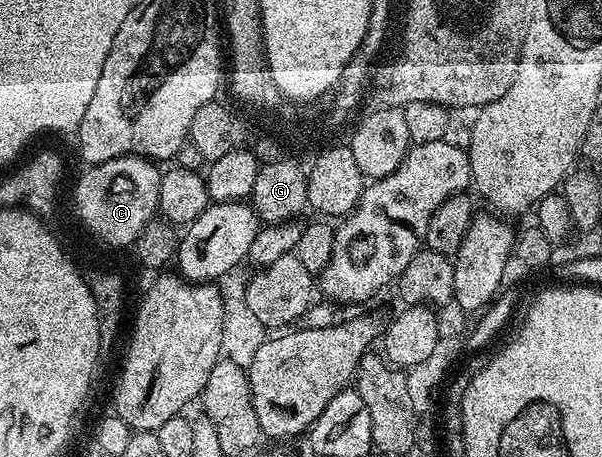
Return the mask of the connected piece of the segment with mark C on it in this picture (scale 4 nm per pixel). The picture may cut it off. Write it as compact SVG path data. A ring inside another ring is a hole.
M126 154L84 169L75 186L75 210L89 233L104 241L107 247L130 247L155 217L159 208L161 170L150 158Z

